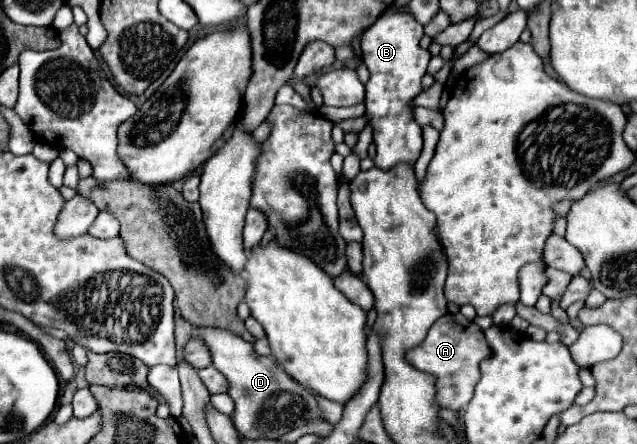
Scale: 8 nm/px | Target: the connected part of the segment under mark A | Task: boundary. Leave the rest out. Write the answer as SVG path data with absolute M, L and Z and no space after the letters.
M446 313L434 321L434 325L428 329L426 339L418 347L414 347L406 353L406 359L416 369L436 375L436 379L438 379L436 389L438 389L440 407L460 411L472 399L474 387L480 379L478 363L482 359L486 359L488 355L490 355L490 349L486 345L482 329L474 321L466 319L462 313L456 313L456 315Z

